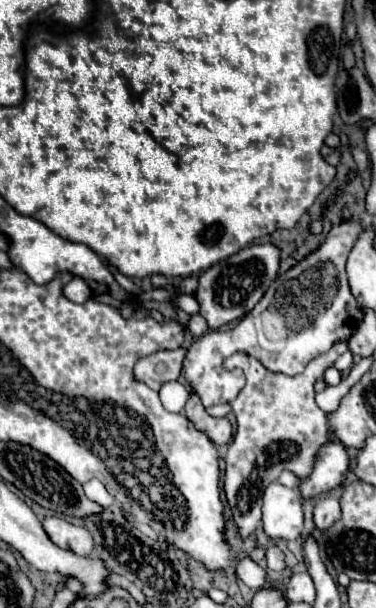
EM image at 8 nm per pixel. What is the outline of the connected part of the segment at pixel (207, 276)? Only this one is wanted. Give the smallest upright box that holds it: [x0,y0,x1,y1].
[195,243,281,329]

